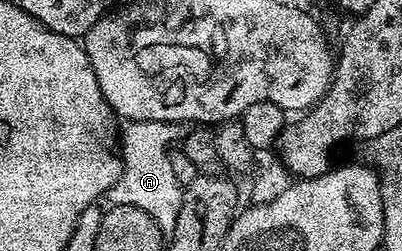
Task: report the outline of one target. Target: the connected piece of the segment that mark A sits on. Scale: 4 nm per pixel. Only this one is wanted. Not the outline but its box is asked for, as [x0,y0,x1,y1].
[105,121,184,235]

